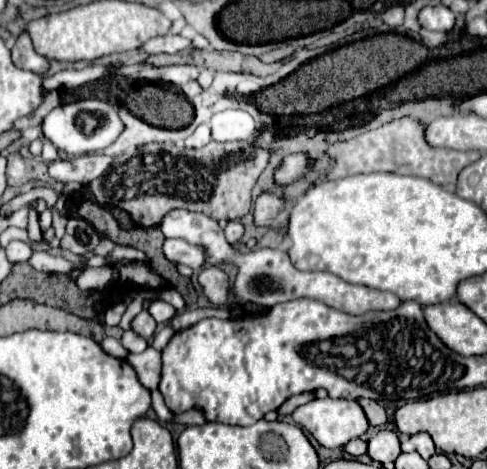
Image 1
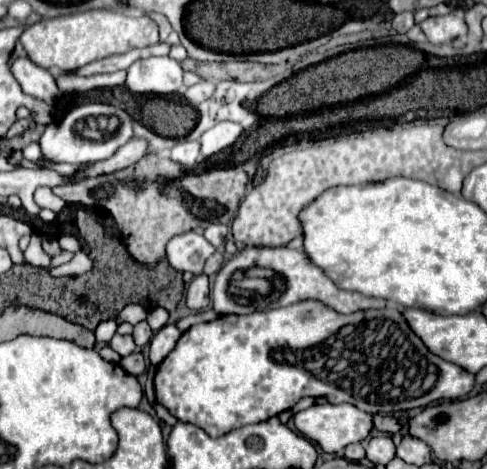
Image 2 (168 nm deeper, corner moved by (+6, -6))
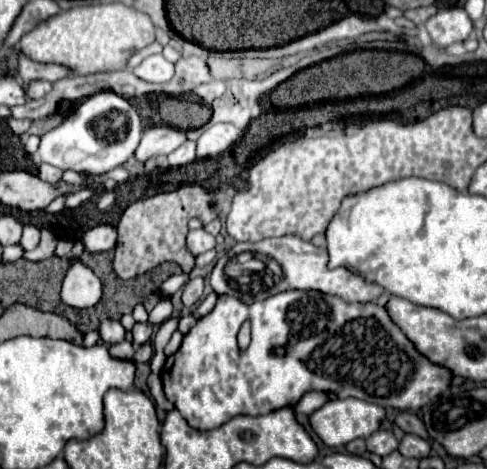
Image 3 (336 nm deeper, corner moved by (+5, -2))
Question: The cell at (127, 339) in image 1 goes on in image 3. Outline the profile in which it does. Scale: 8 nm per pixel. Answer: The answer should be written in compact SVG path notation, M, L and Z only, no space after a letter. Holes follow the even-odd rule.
M102 321L100 325L100 337L104 343L114 345L114 343L122 343L126 339L126 329L120 325L120 321Z

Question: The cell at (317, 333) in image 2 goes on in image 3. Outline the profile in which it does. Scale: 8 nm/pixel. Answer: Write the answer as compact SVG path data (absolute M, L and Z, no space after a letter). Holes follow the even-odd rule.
M284 291L278 293L274 297L268 297L264 301L256 301L254 305L244 305L242 301L234 299L234 297L218 297L216 307L202 319L198 319L198 323L190 329L190 333L184 337L180 349L170 355L166 359L166 365L162 369L162 385L164 385L164 393L166 399L174 403L174 407L182 413L182 417L190 423L190 427L200 429L200 431L208 431L208 429L216 429L222 423L230 421L236 415L268 415L274 409L282 409L282 407L294 407L300 397L308 391L324 391L324 393L336 393L338 397L356 397L368 403L376 403L380 407L394 407L400 411L418 411L420 407L424 407L426 403L430 403L434 397L438 397L440 393L444 393L450 383L452 383L452 371L446 367L438 367L434 363L430 363L430 359L426 359L416 347L414 343L410 343L410 339L406 339L404 331L390 319L386 307L380 307L378 303L344 303L340 297L334 295L324 295L320 291ZM250 319L252 321L252 341L248 345L248 349L240 349L238 347L238 331L240 325Z

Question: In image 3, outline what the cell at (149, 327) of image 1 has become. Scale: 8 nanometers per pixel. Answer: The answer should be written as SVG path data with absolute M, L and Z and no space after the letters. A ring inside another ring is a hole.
M136 323L136 325L134 325L134 329L132 329L132 339L134 339L134 343L142 345L142 343L150 341L150 337L152 337L152 325L150 325L150 323Z

